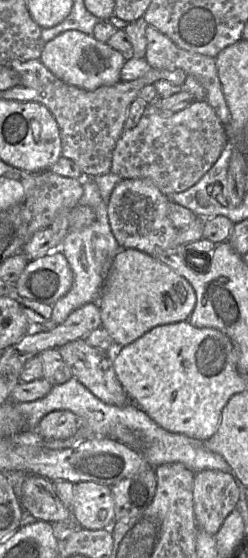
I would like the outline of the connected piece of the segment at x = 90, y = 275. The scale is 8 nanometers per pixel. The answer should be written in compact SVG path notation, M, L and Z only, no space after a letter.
M89 176L83 178L84 193L79 204L91 207L96 214L95 221L82 230L70 231L64 237L60 251L66 257L73 272L73 284L70 290L54 305L50 320L57 325L62 324L76 309L87 303L98 303L101 289L108 277L117 254L123 249L115 239L108 218L107 204L101 198L99 188L94 179Z

